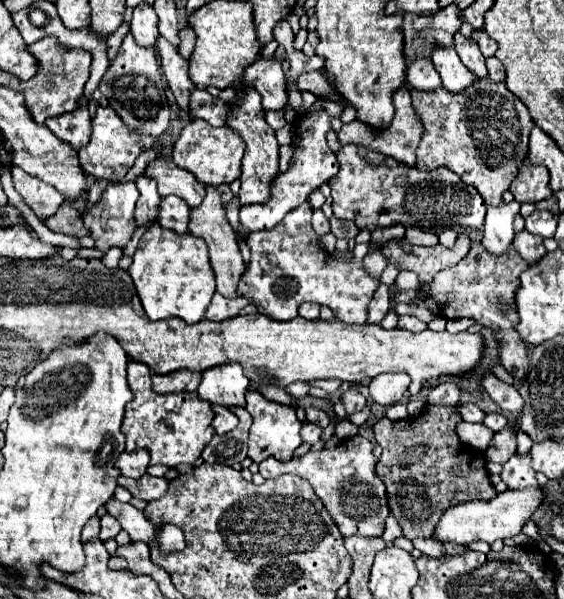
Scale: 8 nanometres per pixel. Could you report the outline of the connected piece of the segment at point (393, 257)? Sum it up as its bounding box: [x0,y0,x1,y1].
[382,231,470,287]

